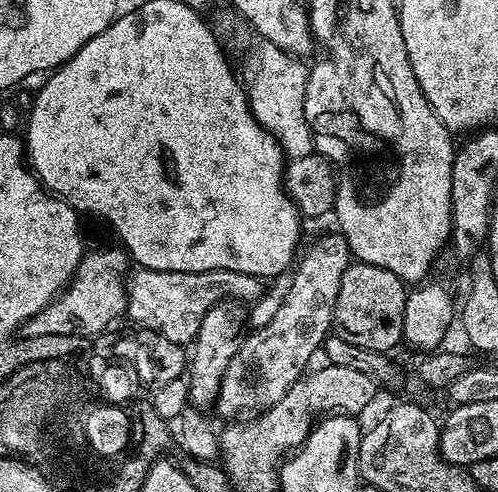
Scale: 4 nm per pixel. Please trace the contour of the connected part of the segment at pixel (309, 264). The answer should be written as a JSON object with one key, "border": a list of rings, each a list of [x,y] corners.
{"border":[[[338,231],[325,234],[303,259],[300,258],[299,267],[297,265],[290,276],[291,286],[285,295],[285,303],[281,303],[277,315],[273,315],[273,320],[266,327],[248,332],[237,355],[233,355],[233,360],[229,363],[213,402],[214,408],[219,408],[221,416],[239,419],[256,411],[271,409],[281,399],[285,399],[289,387],[293,387],[293,383],[297,383],[299,378],[308,372],[312,364],[311,356],[320,352],[321,346],[332,332],[333,307],[337,303],[337,290],[341,288],[341,275],[345,275],[347,266],[352,264],[352,261],[351,248]]]}

